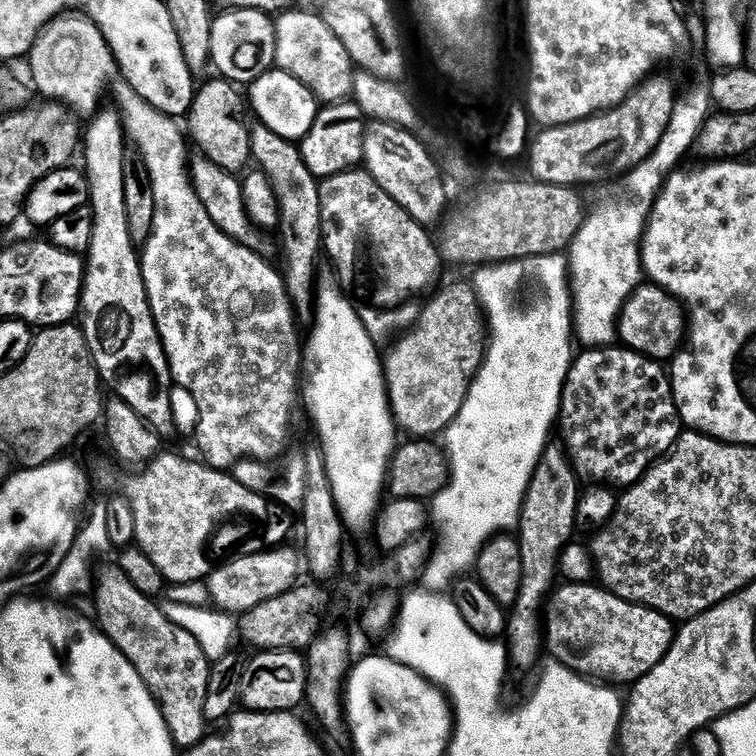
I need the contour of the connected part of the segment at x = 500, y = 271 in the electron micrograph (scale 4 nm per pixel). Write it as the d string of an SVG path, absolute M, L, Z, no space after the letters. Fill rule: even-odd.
M563 255L555 256L531 256L528 260L510 260L507 264L497 264L495 266L480 266L475 269L476 277L470 280L473 288L476 289L476 297L480 300L480 306L486 321L487 331L490 339L486 344L484 363L476 371L476 376L472 379L472 385L468 391L466 402L462 402L462 410L458 410L456 417L448 423L448 427L442 433L442 448L448 458L448 482L439 494L432 497L430 501L430 520L436 524L436 532L440 538L434 542L434 551L428 559L428 564L424 567L422 584L427 591L437 594L444 594L449 591L453 582L461 579L464 572L475 565L476 559L480 557L480 551L493 536L508 534L519 525L520 511L524 505L524 495L532 481L534 470L542 458L545 448L550 443L548 431L552 424L557 423L560 415L560 399L564 393L564 383L568 380L568 372L572 369L574 351L574 329L572 326L572 289L570 287L570 277L568 274L568 261Z

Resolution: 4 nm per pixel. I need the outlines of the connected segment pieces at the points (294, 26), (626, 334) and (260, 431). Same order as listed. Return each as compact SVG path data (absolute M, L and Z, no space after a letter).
M293 10L277 15L276 63L279 71L298 78L313 92L321 105L339 104L347 101L352 93L354 65L346 46L338 42L338 34L326 26L326 22L315 11Z
M644 282L634 290L634 294L630 294L626 306L620 312L616 330L619 343L628 351L657 362L668 362L681 351L685 343L686 313L680 302L673 299L664 288Z
M120 82L120 85L116 88L116 100L115 103L118 105L118 111L124 121L124 130L129 141L132 140L134 143L135 151L140 152L142 154L142 158L146 162L146 166L150 170L150 182L154 182L154 226L152 227L152 233L150 234L150 238L142 245L142 255L140 258L140 269L142 270L142 278L146 282L146 294L148 295L148 301L150 302L150 310L154 314L154 322L158 326L158 334L160 335L160 341L162 342L162 346L164 347L164 353L166 354L166 358L168 359L168 365L170 366L170 370L172 371L172 379L175 381L177 385L181 388L185 388L186 390L190 390L190 394L194 394L194 402L198 402L198 426L196 427L196 435L194 437L194 443L200 447L200 452L202 455L203 463L209 464L211 468L219 468L221 470L232 470L237 463L242 460L255 460L255 461L273 461L277 456L285 451L286 446L284 446L284 442L288 438L288 422L292 418L292 403L297 403L298 400L298 385L302 380L302 338L300 340L299 336L296 334L296 320L297 317L294 315L294 309L291 301L288 299L288 289L284 286L284 279L281 276L279 271L276 272L271 268L270 265L267 264L266 261L263 260L259 255L261 254L259 251L248 248L245 244L239 244L237 240L232 240L225 234L225 232L220 231L220 228L217 224L212 221L210 218L210 214L206 214L206 208L202 206L202 202L198 198L196 191L192 186L192 177L190 175L190 152L187 152L184 149L184 136L185 133L182 131L180 133L180 128L175 119L173 117L168 116L165 112L159 112L157 108L154 106L150 106L146 101L142 99L138 95L134 89L130 87L130 85L126 82Z

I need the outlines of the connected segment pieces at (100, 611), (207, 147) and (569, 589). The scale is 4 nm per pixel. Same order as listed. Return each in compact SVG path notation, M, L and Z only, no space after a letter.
M119 566L113 567L113 572L108 572L104 577L99 577L94 588L96 596L96 616L98 627L104 635L115 643L116 648L132 664L138 672L145 687L160 705L160 713L166 722L168 732L172 735L172 741L177 749L189 750L196 744L201 744L206 739L206 721L204 718L204 707L206 706L207 684L210 671L210 662L204 651L193 636L187 635L184 644L180 644L182 633L179 628L168 621L159 607L155 608L153 601L143 596L130 582L127 574Z
M215 78L215 79L216 80L210 81L209 84L206 85L205 88L201 90L201 92L199 89L199 91L197 91L195 95L193 95L192 110L191 112L188 113L186 117L186 123L188 123L188 128L189 128L189 129L187 128L187 131L190 133L190 136L191 136L190 131L192 131L192 136L194 139L196 139L197 146L200 147L197 149L199 149L199 151L203 153L203 155L209 156L213 160L213 162L216 163L218 167L220 167L222 170L226 170L227 172L233 174L240 174L243 173L245 169L249 167L249 165L247 166L247 164L250 164L250 161L252 160L252 147L250 146L250 124L247 124L247 122L244 121L244 119L246 119L247 116L250 116L250 108L249 105L246 103L245 93L241 91L241 89L237 87L237 85L223 78Z
M592 582L561 583L548 596L546 611L542 616L542 640L546 645L547 655L549 652L552 655L549 657L555 663L564 664L579 676L593 682L603 682L608 686L631 686L646 674L650 674L650 670L654 670L654 666L658 666L658 662L666 658L676 633L674 621L669 616L664 616L653 608L647 608L645 604L632 604L628 600L618 598L607 588Z

